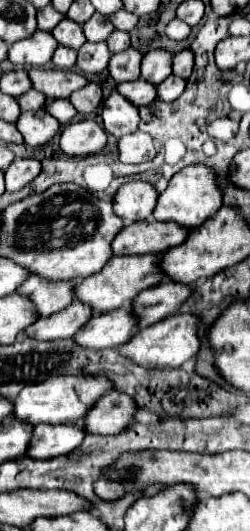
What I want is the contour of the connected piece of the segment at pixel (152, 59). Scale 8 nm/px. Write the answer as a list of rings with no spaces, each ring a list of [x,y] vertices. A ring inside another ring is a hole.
[[[164,48],[150,50],[142,58],[142,78],[148,80],[150,84],[158,86],[162,80],[166,80],[172,74],[172,70],[170,70],[172,58],[174,58],[174,54],[170,50],[164,50]]]

